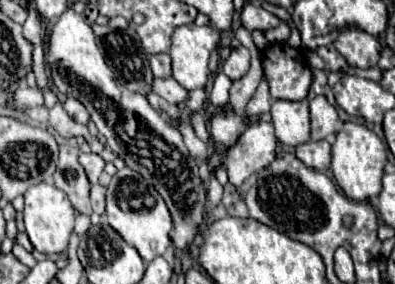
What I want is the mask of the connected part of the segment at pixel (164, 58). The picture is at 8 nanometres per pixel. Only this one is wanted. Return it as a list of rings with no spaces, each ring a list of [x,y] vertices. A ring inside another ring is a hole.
[[[154,54],[150,56],[150,66],[156,78],[170,78],[172,68],[170,68],[170,56],[168,54]]]

